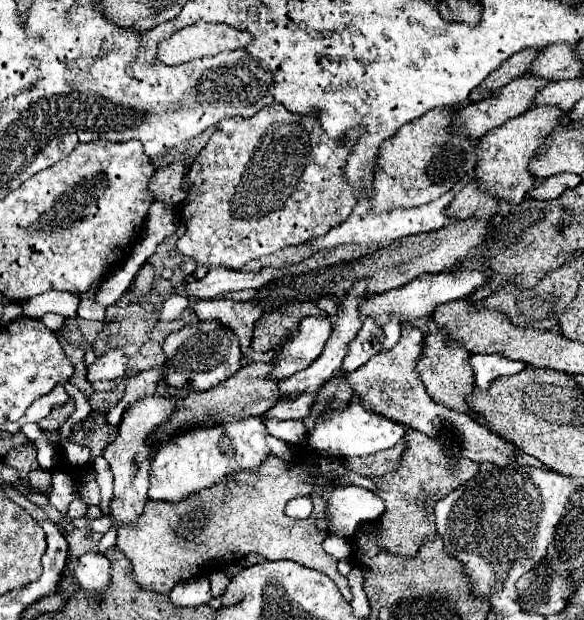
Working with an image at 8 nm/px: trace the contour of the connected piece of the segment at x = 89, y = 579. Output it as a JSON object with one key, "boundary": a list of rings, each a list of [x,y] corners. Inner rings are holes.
{"boundary":[[[88,552],[78,558],[74,566],[74,576],[80,590],[88,590],[92,596],[104,594],[110,586],[110,560],[100,552]]]}

